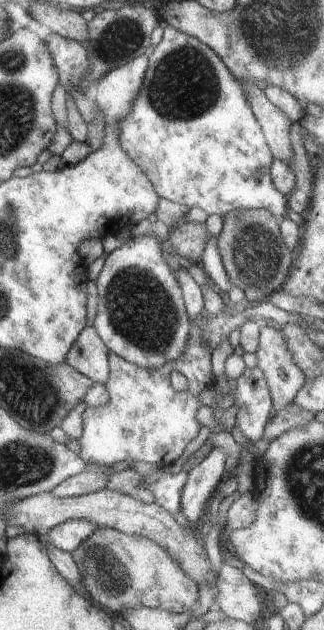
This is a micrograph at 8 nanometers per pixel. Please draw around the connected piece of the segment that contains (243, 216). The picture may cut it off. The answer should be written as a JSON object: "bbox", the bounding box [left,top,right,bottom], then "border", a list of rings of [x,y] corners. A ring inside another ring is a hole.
{"bbox":[218,209,295,304],"border":[[[237,209],[224,215],[218,250],[231,284],[245,293],[245,304],[265,302],[289,276],[295,255],[283,243],[278,220],[264,209]]]}

